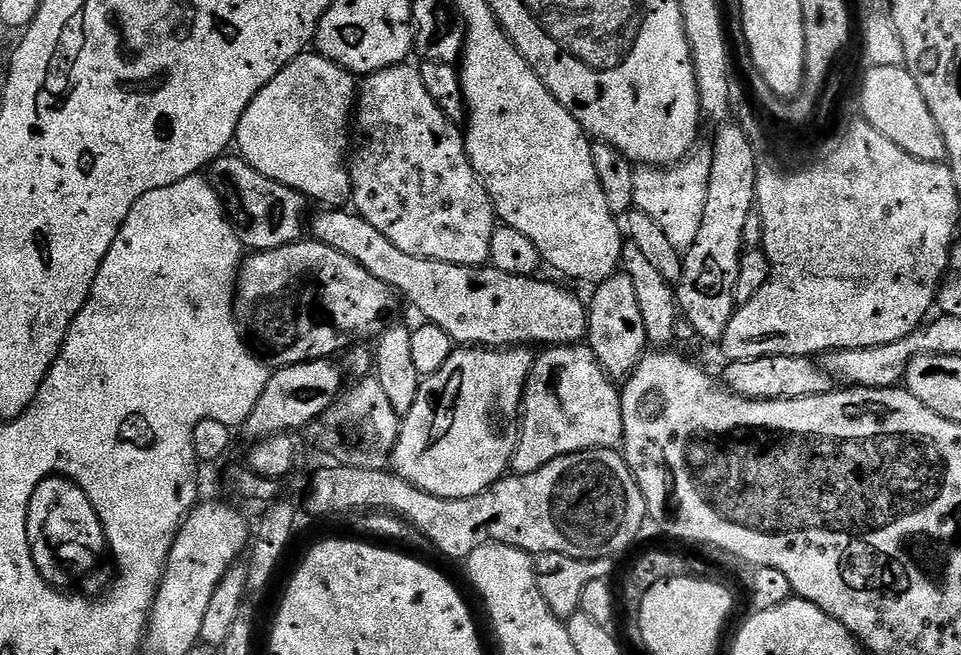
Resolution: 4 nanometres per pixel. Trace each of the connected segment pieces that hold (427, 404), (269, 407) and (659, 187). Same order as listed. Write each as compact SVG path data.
M460 346L446 358L442 370L420 381L418 398L400 422L400 437L393 448L391 471L423 492L447 500L482 494L491 484L504 479L516 449L518 425L524 403L524 387L532 372L534 356L527 347L482 348Z
M331 359L307 360L301 364L291 364L285 368L275 369L269 375L262 390L262 398L250 410L250 418L242 426L242 432L249 436L249 441L256 442L266 436L292 434L303 430L318 418L341 395L340 372Z
M700 146L679 164L636 168L635 207L650 214L650 218L662 226L666 238L670 238L670 243L678 249L687 250L694 238L698 238L698 226L702 226L702 210L706 210L711 165L711 147Z

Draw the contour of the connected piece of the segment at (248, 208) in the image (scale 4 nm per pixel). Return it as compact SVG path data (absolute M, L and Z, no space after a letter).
M225 154L217 158L210 165L210 179L212 189L220 195L224 210L245 249L265 252L294 244L301 239L303 232L300 231L303 228L305 231L306 228L305 201L293 188L266 178L266 174L258 174L254 166L250 166L236 154Z

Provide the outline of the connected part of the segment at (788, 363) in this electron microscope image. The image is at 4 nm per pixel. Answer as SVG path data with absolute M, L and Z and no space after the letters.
M778 354L766 358L750 358L725 363L723 383L739 396L751 400L793 400L810 398L833 391L834 378L827 367L816 365L817 361L810 356L791 356Z

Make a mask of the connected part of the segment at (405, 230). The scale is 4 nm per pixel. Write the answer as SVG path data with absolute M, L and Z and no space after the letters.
M405 62L378 70L363 77L359 85L354 124L360 127L361 140L350 152L351 207L405 254L471 268L487 265L490 238L494 238L494 230L498 227L492 199L486 194L478 174L474 174L474 166L470 166L461 129L451 124L434 98L430 98L419 67L410 65Z

